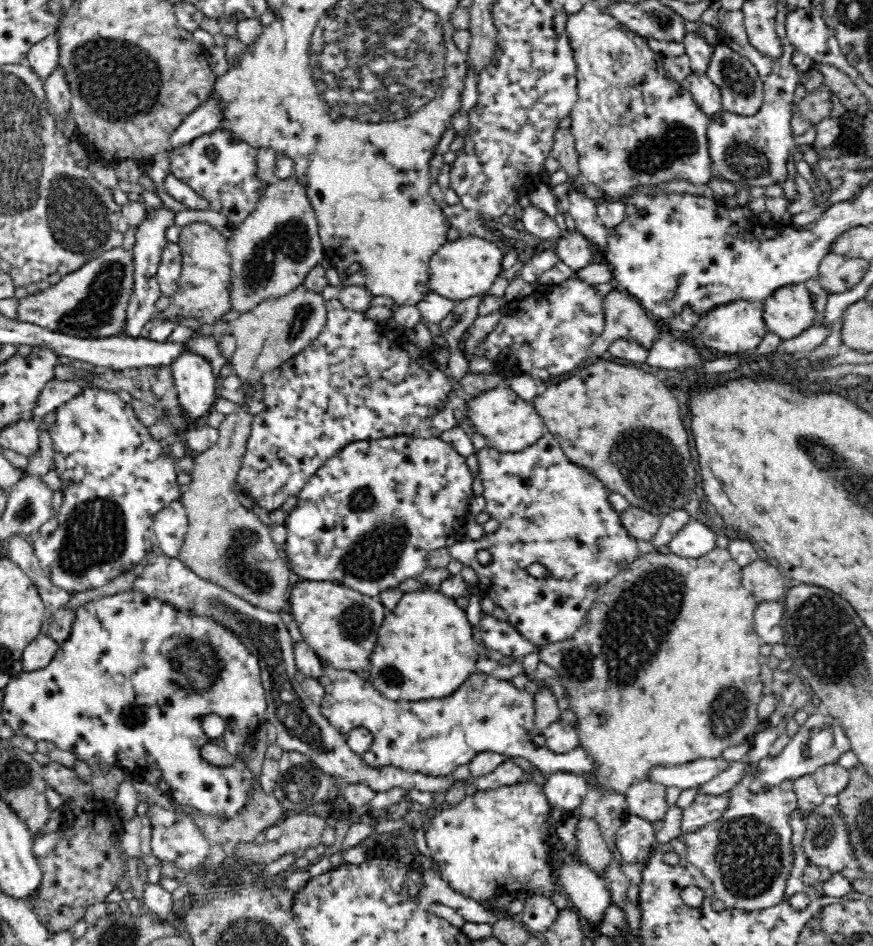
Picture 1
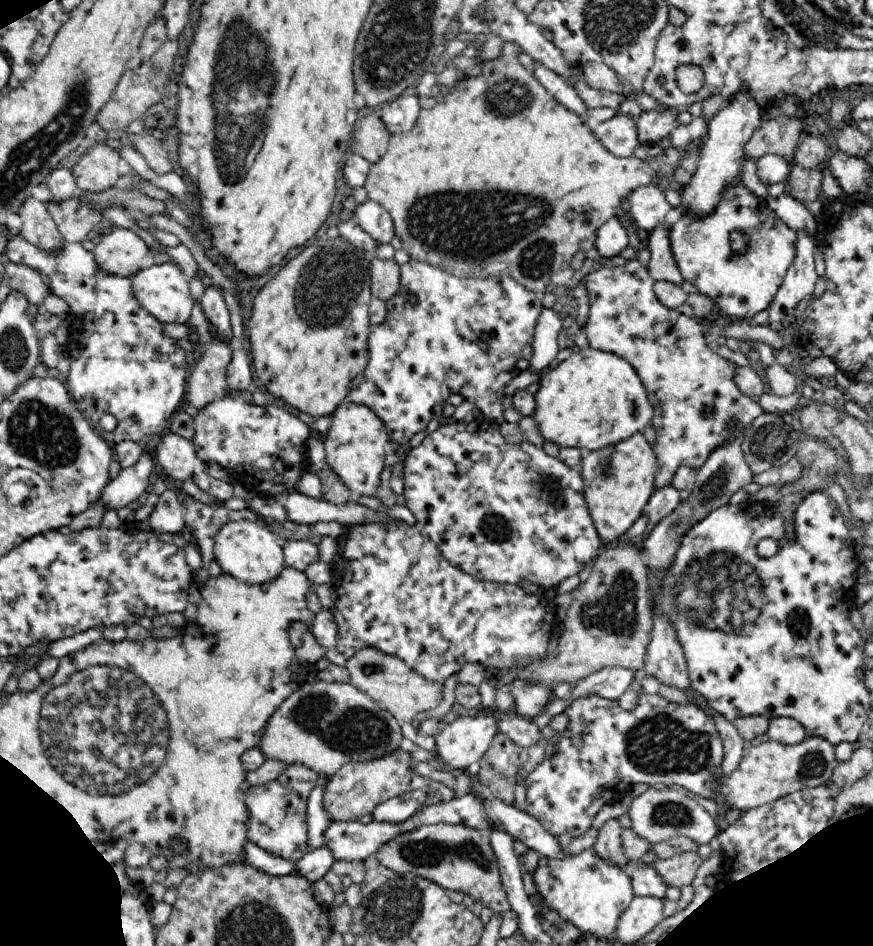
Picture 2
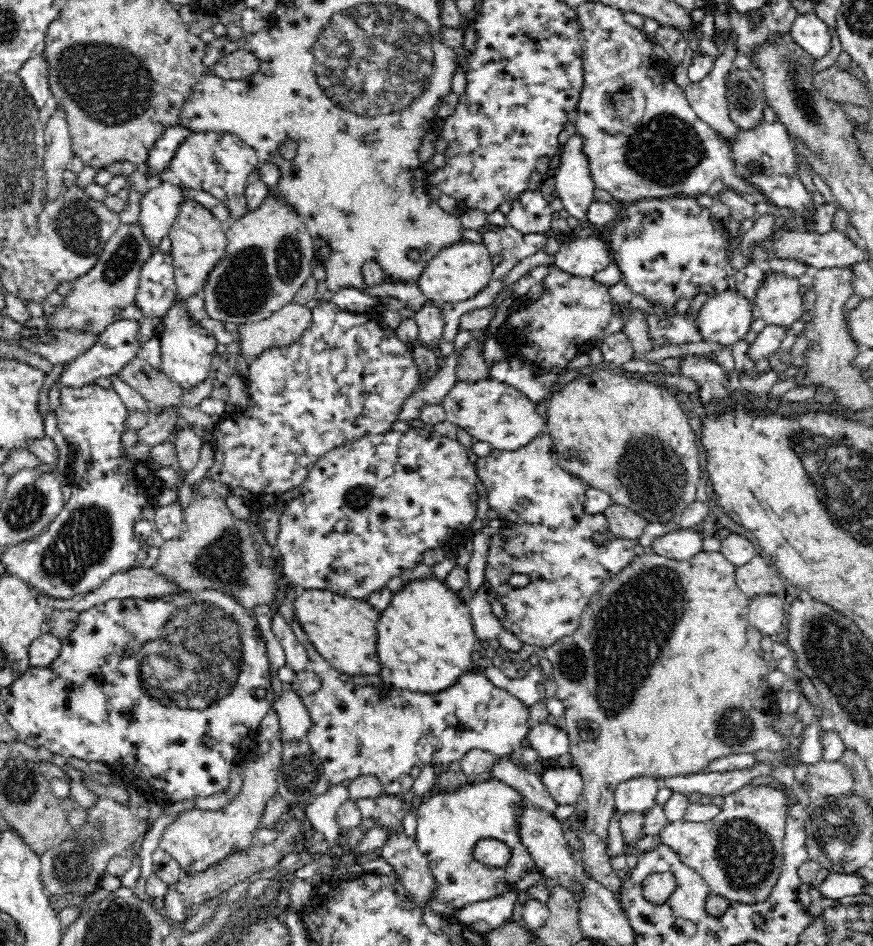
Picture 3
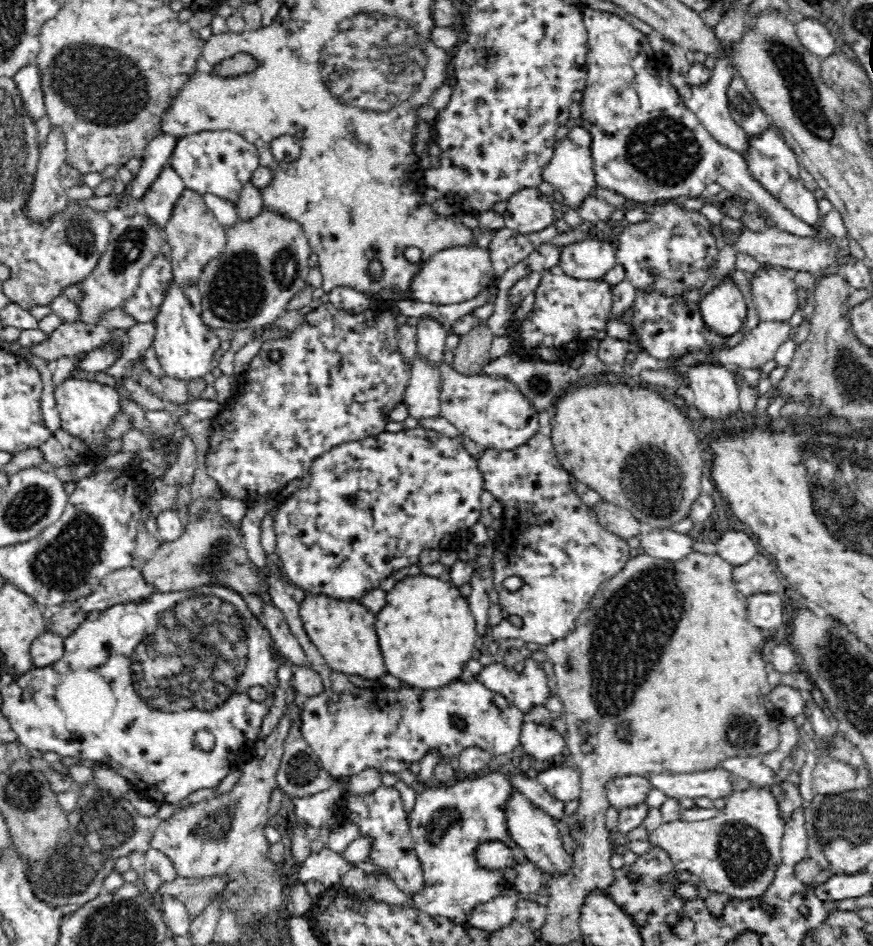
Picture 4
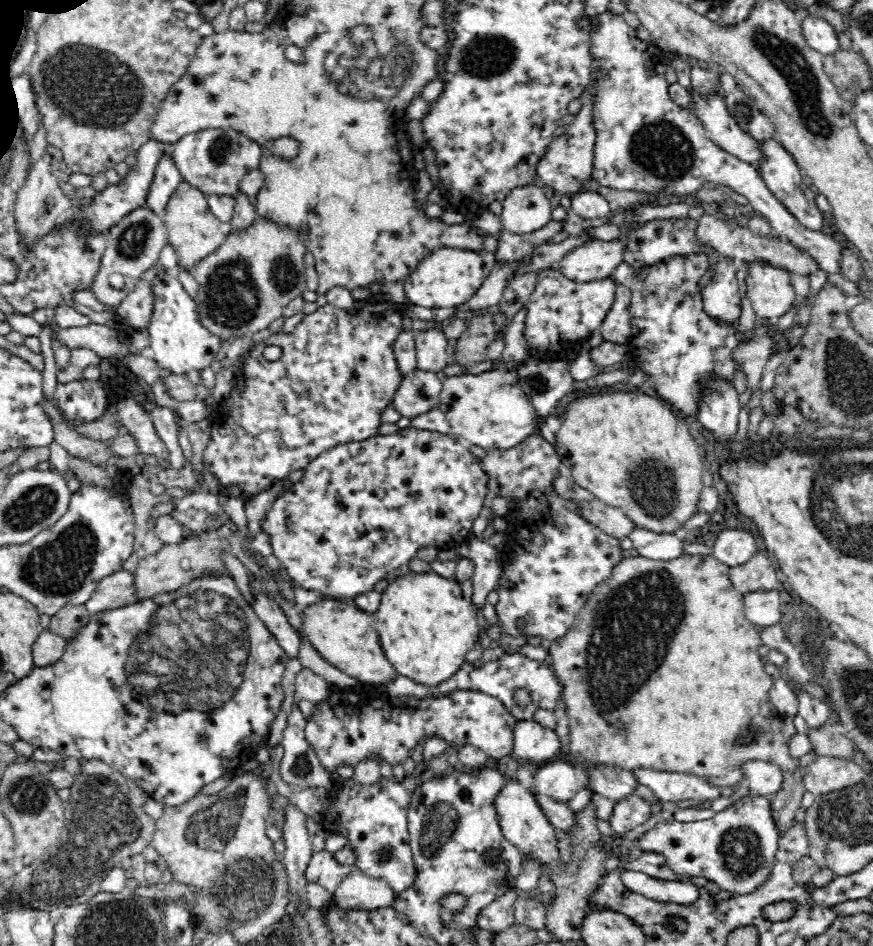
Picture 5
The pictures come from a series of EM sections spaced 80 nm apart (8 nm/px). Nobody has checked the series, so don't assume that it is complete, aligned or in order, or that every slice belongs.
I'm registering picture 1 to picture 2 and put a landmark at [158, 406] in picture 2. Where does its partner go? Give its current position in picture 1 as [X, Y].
[631, 263]

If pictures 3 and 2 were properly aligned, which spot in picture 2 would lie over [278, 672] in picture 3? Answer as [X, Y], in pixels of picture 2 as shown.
[688, 514]

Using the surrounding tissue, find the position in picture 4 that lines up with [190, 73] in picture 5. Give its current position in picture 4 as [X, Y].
[190, 73]

